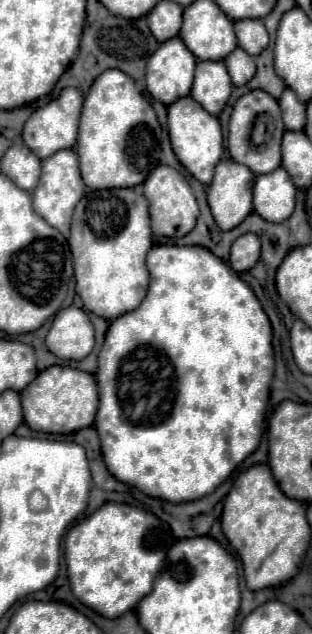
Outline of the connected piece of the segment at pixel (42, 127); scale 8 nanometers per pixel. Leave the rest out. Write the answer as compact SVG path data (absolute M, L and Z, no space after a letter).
M66 87L54 101L50 101L48 105L36 109L30 115L30 119L26 121L24 133L22 133L22 139L32 149L32 153L36 153L40 159L46 159L46 157L54 155L56 151L74 147L76 135L78 135L78 121L80 121L82 103L84 103L82 93L74 87Z

